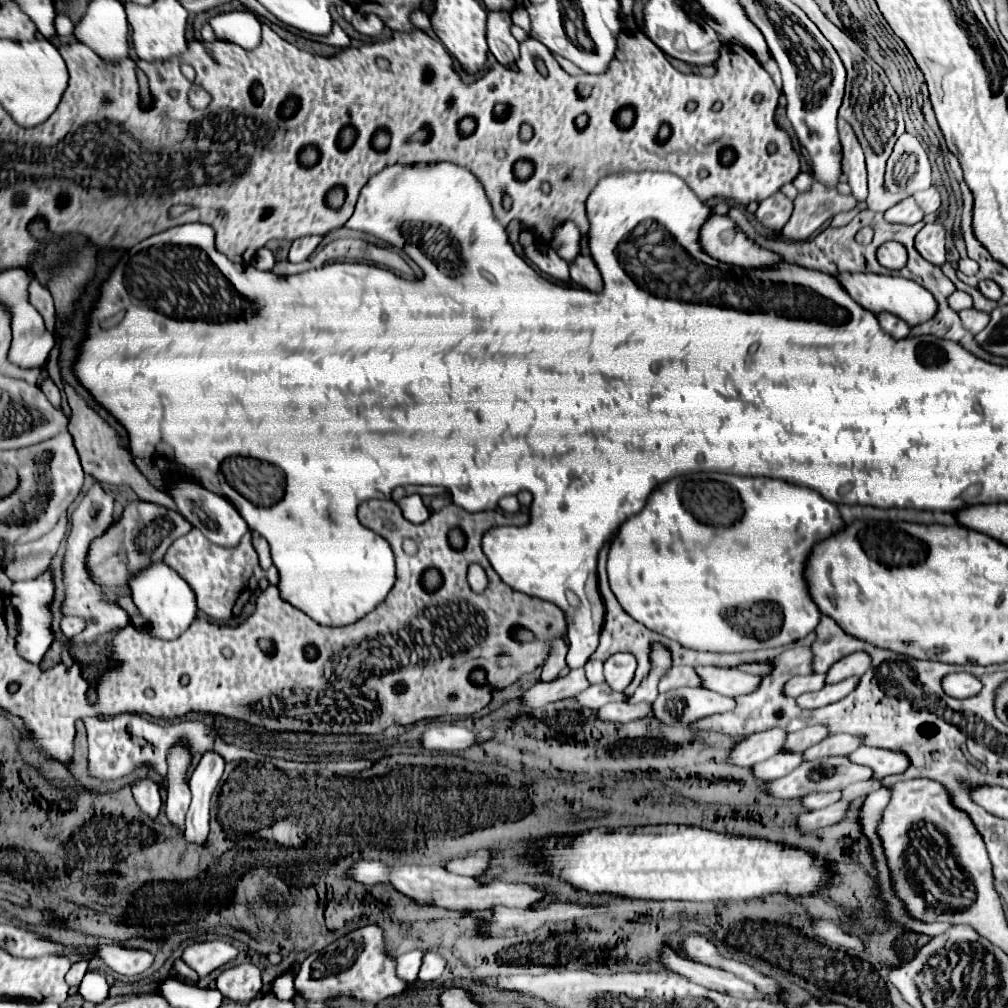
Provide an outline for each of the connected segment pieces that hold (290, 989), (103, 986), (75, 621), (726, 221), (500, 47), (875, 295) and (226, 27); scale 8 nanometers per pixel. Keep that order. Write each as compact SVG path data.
M293 968L291 970L287 970L285 974L281 974L275 982L273 982L273 992L275 992L275 996L279 996L279 998L293 998L295 996L295 972L293 972Z
M87 972L81 986L79 986L79 994L93 1004L101 1004L107 1000L109 996L109 984L105 980L103 974L99 972Z
M63 616L61 618L61 632L71 638L75 634L79 634L83 630L83 620L79 620L77 616Z
M711 214L707 224L701 228L701 246L711 254L713 258L737 264L741 268L755 268L755 266L773 266L775 262L781 262L779 256L775 256L769 250L763 250L755 246L735 224L729 216L717 216Z
M489 10L487 14L487 44L491 54L505 66L513 66L519 58L519 42L511 34L511 10L495 12Z
M839 274L837 280L843 284L843 288L853 296L857 304L871 312L883 312L889 310L895 316L901 316L909 326L923 324L935 316L937 300L927 288L921 288L917 282L901 278L901 276L883 276L883 274Z
M247 6L243 10L231 10L231 12L219 14L217 24L211 20L209 24L213 26L217 38L235 42L247 50L253 50L261 42L261 22L257 20L255 12Z

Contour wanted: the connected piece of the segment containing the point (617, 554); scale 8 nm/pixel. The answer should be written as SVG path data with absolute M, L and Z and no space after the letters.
M699 472L695 476L683 476L683 480L671 480L671 484L663 484L659 492L651 494L647 508L619 528L619 534L613 540L607 560L609 584L627 614L631 614L647 628L671 640L677 640L685 648L711 652L741 652L741 650L787 646L813 632L821 620L821 610L811 598L809 584L805 580L805 568L807 558L811 556L811 548L821 540L841 532L843 528L845 522L839 514L839 508L829 500L823 500L819 492L811 492L811 488L795 488L795 484L783 484L783 480L747 480L747 476L743 478L743 476L723 476L719 472Z

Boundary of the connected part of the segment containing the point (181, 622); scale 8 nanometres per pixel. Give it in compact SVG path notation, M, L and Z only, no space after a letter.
M165 562L151 564L147 570L139 574L139 578L135 576L135 580L131 580L131 588L133 588L133 602L139 610L139 614L131 618L131 624L137 630L143 630L145 634L161 640L171 640L181 636L195 620L197 606L193 590Z

